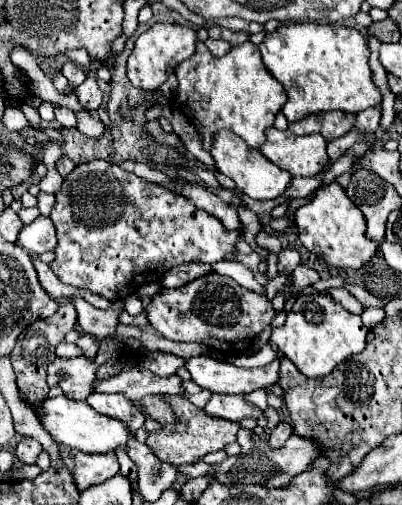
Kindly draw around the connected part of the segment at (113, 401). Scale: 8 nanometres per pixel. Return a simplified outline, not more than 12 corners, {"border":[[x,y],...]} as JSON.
{"border":[[91,392],[87,404],[133,432],[145,416],[123,394]]}

